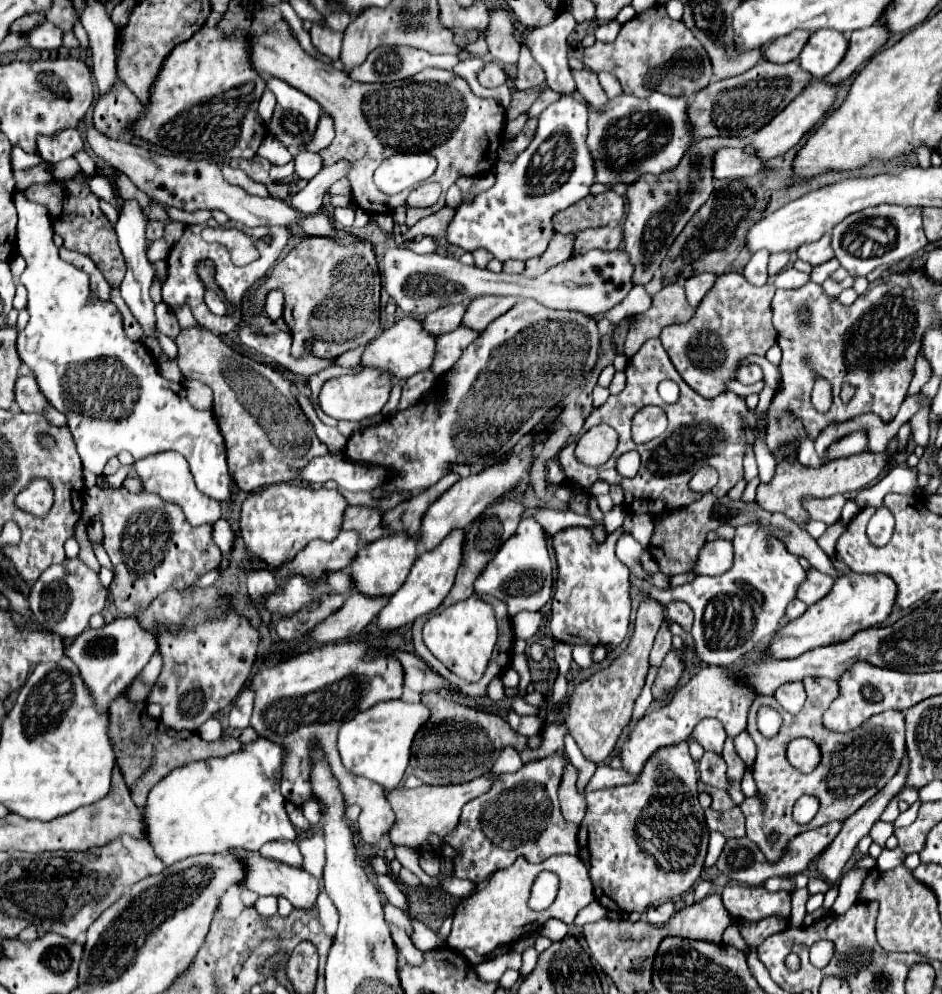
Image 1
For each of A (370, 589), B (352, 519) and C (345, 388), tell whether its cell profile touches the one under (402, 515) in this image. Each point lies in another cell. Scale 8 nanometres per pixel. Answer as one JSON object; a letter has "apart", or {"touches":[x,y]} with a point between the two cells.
{"A":{"touches":[402,533]},"B":{"touches":[382,523]},"C":"apart"}

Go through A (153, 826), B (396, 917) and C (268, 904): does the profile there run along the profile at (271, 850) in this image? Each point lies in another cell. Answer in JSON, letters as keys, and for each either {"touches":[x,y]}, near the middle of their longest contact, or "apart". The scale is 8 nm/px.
{"A":{"touches":[276,840]},"B":"apart","C":"apart"}

